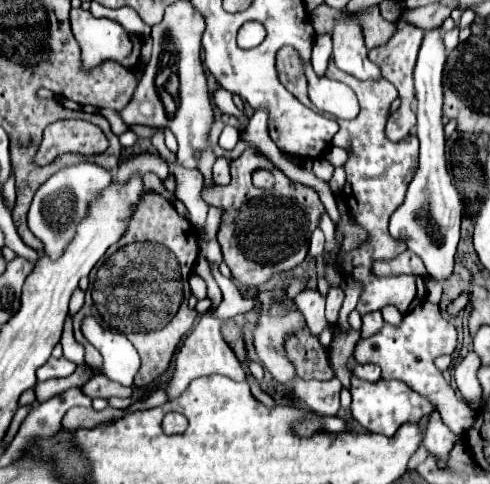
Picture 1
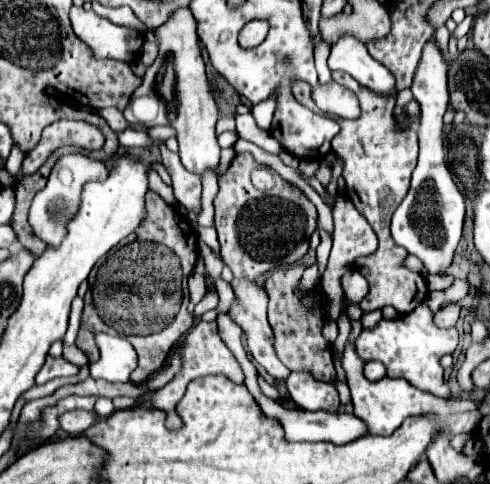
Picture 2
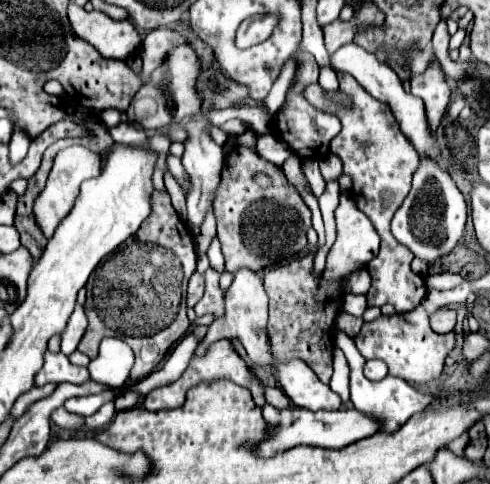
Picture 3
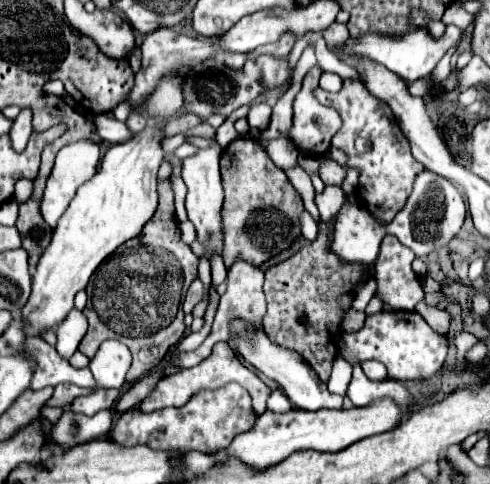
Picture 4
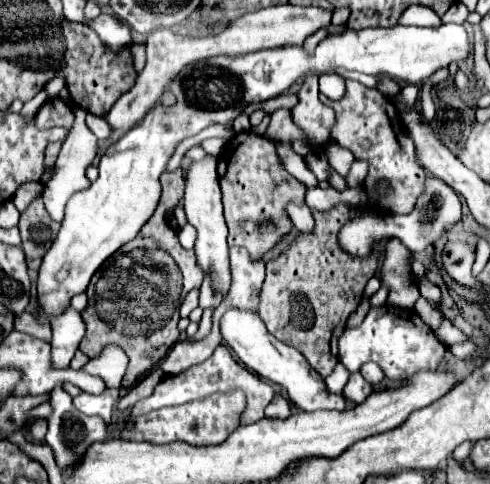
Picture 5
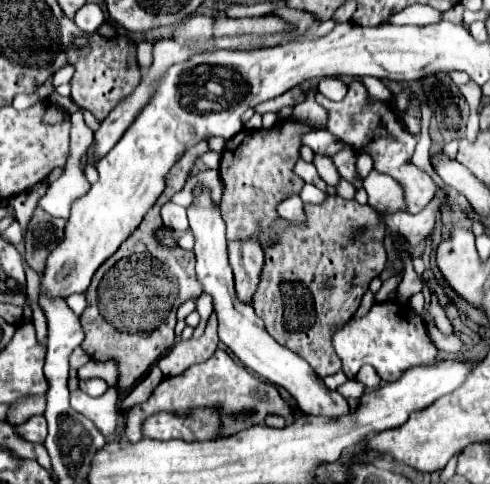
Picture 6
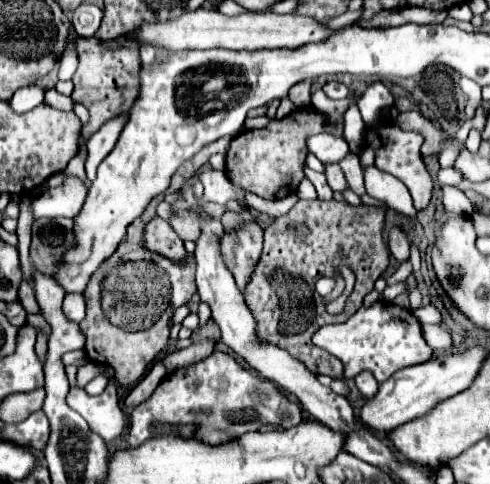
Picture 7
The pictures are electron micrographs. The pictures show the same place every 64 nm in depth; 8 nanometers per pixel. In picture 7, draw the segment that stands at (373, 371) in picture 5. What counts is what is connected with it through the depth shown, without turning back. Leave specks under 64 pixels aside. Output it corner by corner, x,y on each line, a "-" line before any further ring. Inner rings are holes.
362,372
356,376
356,386
360,390
360,394
366,398
366,400
372,400
372,396
378,392
378,382
374,380
372,374
368,372

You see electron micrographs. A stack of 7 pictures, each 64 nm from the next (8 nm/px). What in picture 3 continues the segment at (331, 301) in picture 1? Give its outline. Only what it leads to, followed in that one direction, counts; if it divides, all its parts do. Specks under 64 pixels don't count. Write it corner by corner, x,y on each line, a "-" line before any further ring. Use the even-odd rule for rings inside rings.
342,194
340,198
340,206
336,208
336,242
330,248
328,260
326,260
326,276
348,276
350,272
358,270
360,266
366,266
368,260
376,258
376,248
380,244
380,236
378,232
372,228
372,222
364,216
364,212
356,206
356,202
352,200
352,196

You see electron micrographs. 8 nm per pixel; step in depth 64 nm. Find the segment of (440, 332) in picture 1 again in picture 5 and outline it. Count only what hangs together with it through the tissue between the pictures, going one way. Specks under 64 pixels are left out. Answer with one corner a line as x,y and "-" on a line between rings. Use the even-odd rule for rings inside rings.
388,304
370,308
360,326
346,328
338,338
338,356
350,374
358,372
362,364
374,362
382,368
384,376
394,382
406,380
418,370
436,370
444,352
446,348
414,310
392,308

